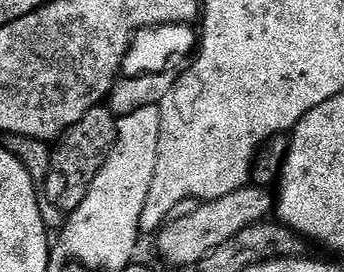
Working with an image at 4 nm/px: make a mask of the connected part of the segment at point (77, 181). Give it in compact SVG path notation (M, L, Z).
M107 106L91 108L77 124L64 131L64 135L55 141L50 158L50 170L42 185L42 196L63 214L71 214L86 202L86 194L90 194L90 186L102 170L104 159L116 144L117 117Z

